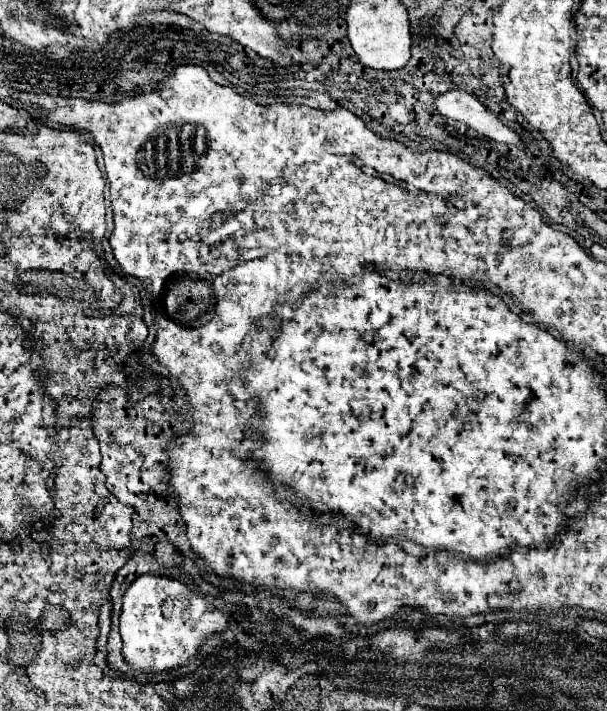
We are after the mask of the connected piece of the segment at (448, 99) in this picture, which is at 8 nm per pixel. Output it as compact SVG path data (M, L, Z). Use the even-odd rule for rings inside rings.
M448 90L444 94L434 96L434 108L438 114L460 120L472 130L478 132L478 136L504 142L504 144L514 144L524 148L522 140L514 130L504 126L492 112L488 112L472 94L464 90Z

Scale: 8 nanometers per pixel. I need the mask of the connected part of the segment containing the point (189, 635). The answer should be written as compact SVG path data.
M142 574L128 586L122 598L119 618L119 632L124 640L122 654L128 664L144 672L160 672L182 666L198 652L208 634L218 632L224 626L226 614L222 610L214 608L204 596L192 592L186 584L168 576Z

